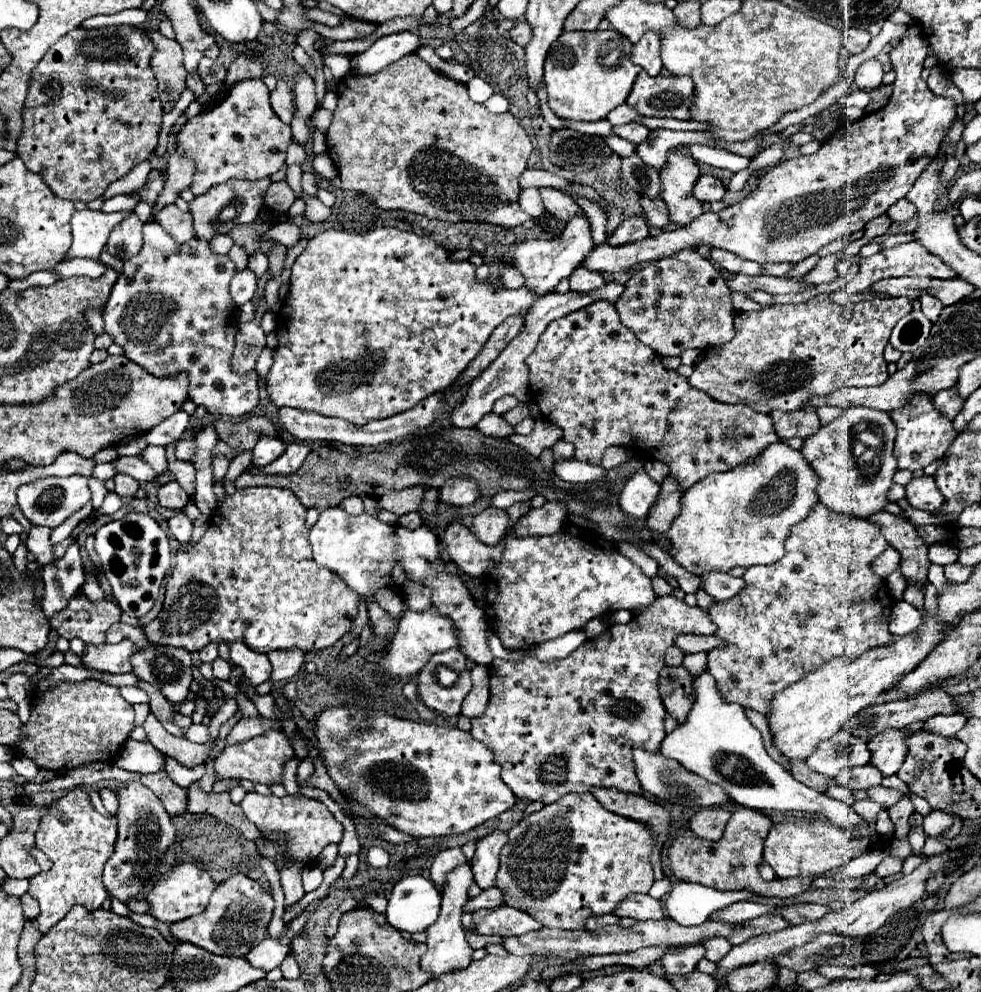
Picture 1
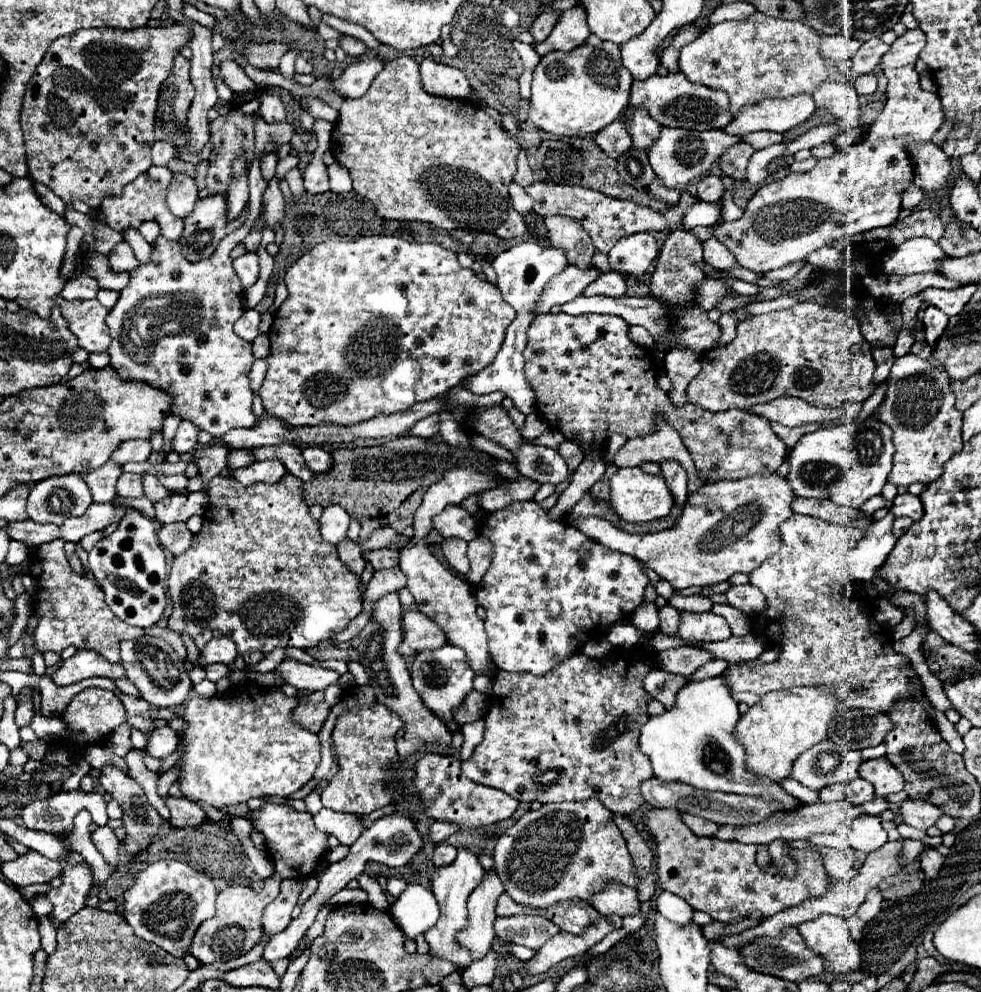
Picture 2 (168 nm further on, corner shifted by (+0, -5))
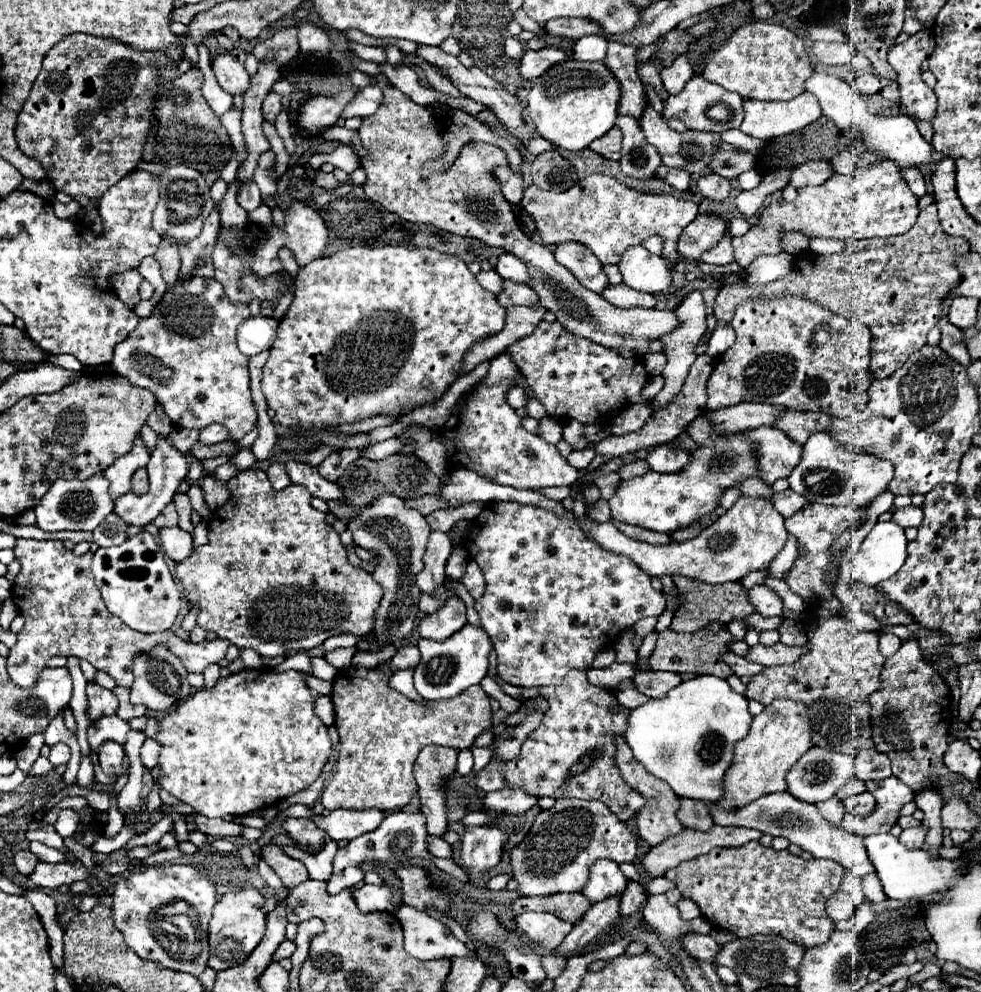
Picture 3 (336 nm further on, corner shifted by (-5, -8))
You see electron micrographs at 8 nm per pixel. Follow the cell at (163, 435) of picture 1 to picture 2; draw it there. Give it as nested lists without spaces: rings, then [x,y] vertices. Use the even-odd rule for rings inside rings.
[[[182,421],[178,427],[178,433],[172,441],[172,447],[176,453],[190,453],[196,449],[198,445],[198,427],[194,427],[194,423],[190,421]]]

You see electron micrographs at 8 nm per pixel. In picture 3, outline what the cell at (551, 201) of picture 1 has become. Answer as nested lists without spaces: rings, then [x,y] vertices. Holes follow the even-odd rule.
[[[561,242],[557,244],[555,258],[563,266],[567,266],[585,288],[595,292],[601,292],[603,288],[607,288],[609,280],[603,272],[603,264],[595,258],[595,254],[585,244]]]

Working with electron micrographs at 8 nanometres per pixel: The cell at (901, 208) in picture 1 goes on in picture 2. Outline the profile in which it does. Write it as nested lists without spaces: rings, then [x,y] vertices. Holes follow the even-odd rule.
[[[906,187],[904,195],[902,195],[902,207],[904,209],[916,209],[918,203],[922,201],[922,191],[918,191],[918,187]]]

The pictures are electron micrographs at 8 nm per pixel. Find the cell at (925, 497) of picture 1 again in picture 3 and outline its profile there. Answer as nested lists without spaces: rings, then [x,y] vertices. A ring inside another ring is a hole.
[[[905,506],[905,508],[897,508],[893,512],[893,522],[899,524],[901,528],[907,528],[907,526],[921,526],[923,522],[923,512],[921,508],[917,506]]]

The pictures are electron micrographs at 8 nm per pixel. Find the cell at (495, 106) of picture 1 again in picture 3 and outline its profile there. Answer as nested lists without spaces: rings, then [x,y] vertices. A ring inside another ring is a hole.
[[[531,136],[531,140],[525,144],[525,150],[531,152],[533,156],[537,156],[539,152],[545,152],[545,150],[553,150],[553,148],[555,146],[551,142],[547,142],[545,138],[541,138],[541,136]]]

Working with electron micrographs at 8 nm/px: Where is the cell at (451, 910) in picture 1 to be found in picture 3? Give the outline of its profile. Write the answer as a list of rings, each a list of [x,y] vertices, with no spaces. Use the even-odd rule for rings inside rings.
[[[475,826],[465,830],[461,840],[461,864],[467,870],[469,882],[481,880],[485,870],[499,864],[505,840],[507,834],[497,826]]]

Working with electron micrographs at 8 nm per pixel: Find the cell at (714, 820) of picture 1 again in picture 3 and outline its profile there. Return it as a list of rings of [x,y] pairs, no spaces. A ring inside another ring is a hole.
[[[683,798],[681,800],[681,808],[677,812],[681,824],[685,828],[691,828],[691,830],[701,830],[701,832],[707,832],[713,828],[713,820],[711,816],[707,814],[707,808],[701,800],[691,800],[691,798]]]

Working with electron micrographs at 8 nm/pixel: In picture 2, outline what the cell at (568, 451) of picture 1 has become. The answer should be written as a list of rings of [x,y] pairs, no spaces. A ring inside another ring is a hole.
[[[564,441],[560,447],[558,447],[558,453],[562,455],[562,459],[566,461],[566,465],[574,471],[582,461],[584,461],[584,455],[582,455],[582,447],[574,441]]]

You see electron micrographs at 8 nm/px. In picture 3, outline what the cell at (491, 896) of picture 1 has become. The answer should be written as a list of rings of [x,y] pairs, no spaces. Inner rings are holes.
[[[555,894],[555,896],[533,896],[533,898],[517,898],[511,904],[513,914],[523,914],[527,910],[531,912],[549,912],[557,918],[577,924],[583,914],[591,908],[591,902],[583,894]]]

